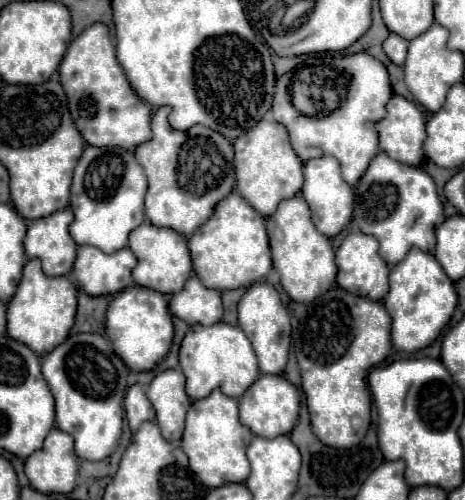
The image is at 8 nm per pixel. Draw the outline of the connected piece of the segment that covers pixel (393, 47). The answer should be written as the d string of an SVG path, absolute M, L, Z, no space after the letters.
M391 33L385 43L383 43L383 49L387 53L387 57L395 63L395 65L403 65L405 63L405 57L407 57L407 47L409 47L409 41L405 41L403 37Z

